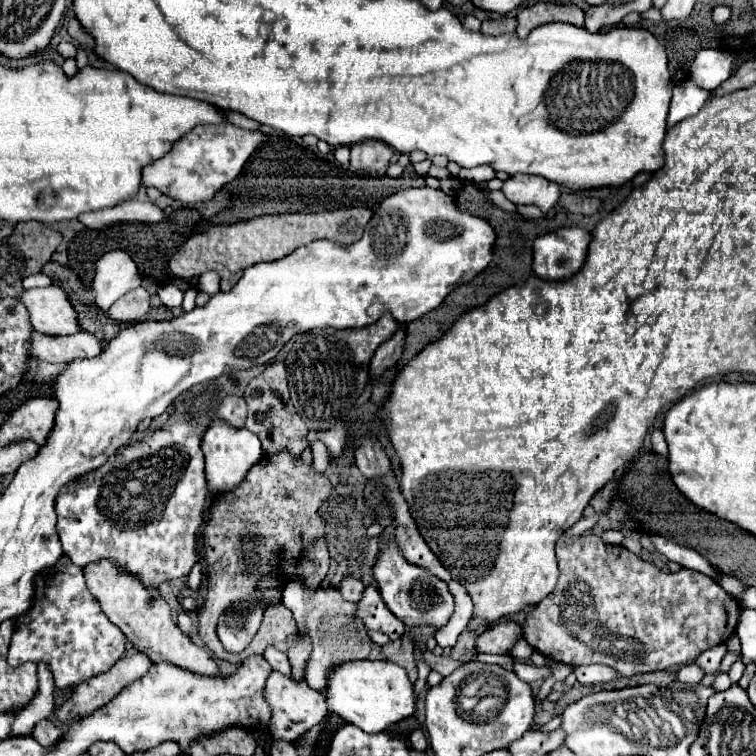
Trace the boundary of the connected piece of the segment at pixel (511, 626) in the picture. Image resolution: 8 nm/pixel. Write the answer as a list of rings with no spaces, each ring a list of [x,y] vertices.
[[[498,622],[484,630],[476,640],[478,652],[492,652],[492,654],[508,654],[510,648],[524,638],[524,626],[518,622]]]

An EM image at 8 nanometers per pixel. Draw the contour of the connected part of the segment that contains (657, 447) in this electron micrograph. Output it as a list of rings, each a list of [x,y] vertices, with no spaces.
[[[654,428],[654,432],[652,432],[652,448],[654,448],[654,452],[658,452],[662,456],[668,456],[668,444],[666,444],[664,432],[658,430],[658,428]]]

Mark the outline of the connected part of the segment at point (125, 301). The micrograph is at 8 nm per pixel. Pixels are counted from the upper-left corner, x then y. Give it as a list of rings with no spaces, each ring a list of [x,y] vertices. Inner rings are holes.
[[[136,288],[128,294],[124,294],[118,302],[112,304],[108,310],[108,316],[120,322],[136,322],[146,316],[150,310],[150,296],[144,288]]]

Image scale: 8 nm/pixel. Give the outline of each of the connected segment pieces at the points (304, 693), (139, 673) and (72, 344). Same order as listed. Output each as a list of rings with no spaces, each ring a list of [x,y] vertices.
[[[272,672],[266,680],[264,688],[264,700],[270,706],[270,734],[274,738],[294,742],[300,734],[304,734],[308,728],[316,726],[322,722],[322,718],[328,714],[326,712],[326,698],[322,692],[312,690],[304,680],[294,680],[286,678],[278,672]]]
[[[136,652],[132,656],[120,658],[108,672],[78,684],[68,702],[58,710],[58,718],[66,720],[70,716],[86,716],[102,708],[102,704],[108,704],[118,692],[122,692],[122,688],[146,676],[150,668],[152,660],[146,654]]]
[[[32,332],[28,352],[32,358],[46,362],[70,362],[76,358],[90,358],[102,352],[100,340],[94,340],[88,332],[76,332],[68,336],[48,336],[40,332]]]

